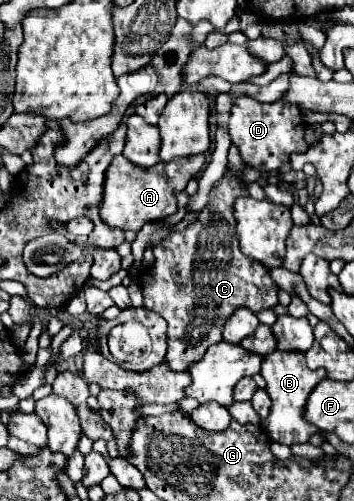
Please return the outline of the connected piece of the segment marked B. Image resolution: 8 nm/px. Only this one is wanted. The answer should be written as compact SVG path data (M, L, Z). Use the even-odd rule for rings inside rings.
M272 351L264 357L262 361L262 377L266 379L266 391L272 399L272 407L270 407L270 415L262 421L262 427L266 427L266 433L272 441L282 443L282 445L296 445L296 443L308 443L310 435L314 435L318 431L318 427L310 425L304 419L304 407L308 401L308 395L312 393L312 389L326 379L326 371L324 369L308 369L304 355L302 353L280 353L280 351Z

